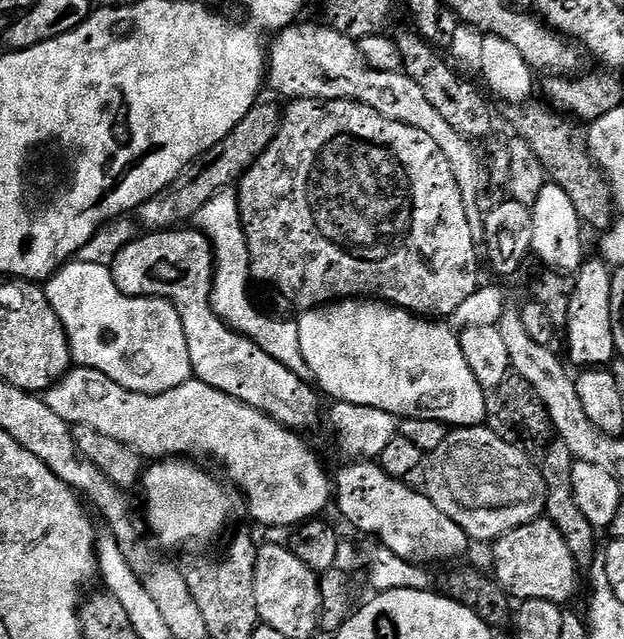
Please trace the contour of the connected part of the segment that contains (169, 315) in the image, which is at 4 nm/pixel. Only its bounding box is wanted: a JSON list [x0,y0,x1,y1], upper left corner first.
[44,258,194,396]

